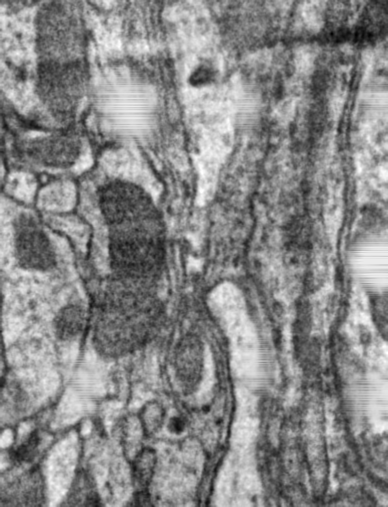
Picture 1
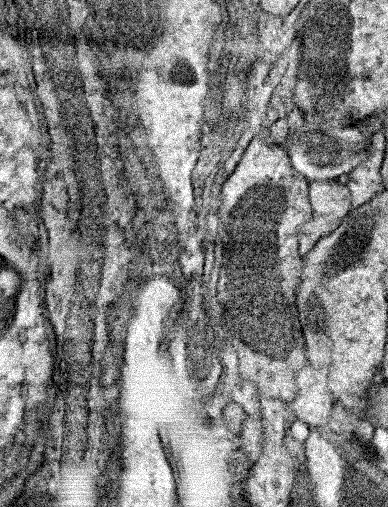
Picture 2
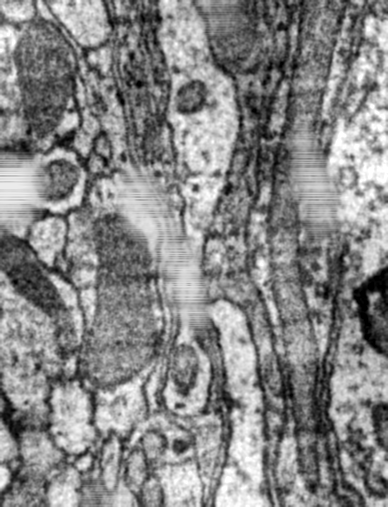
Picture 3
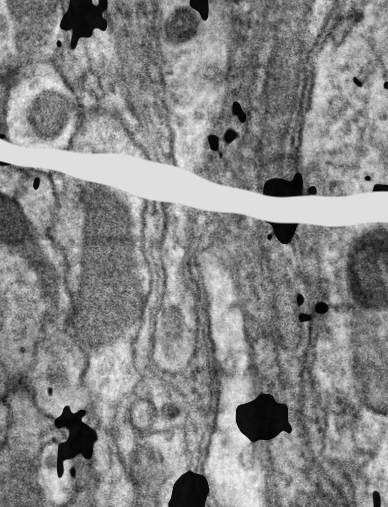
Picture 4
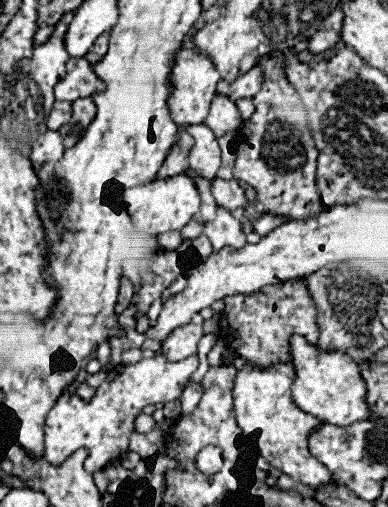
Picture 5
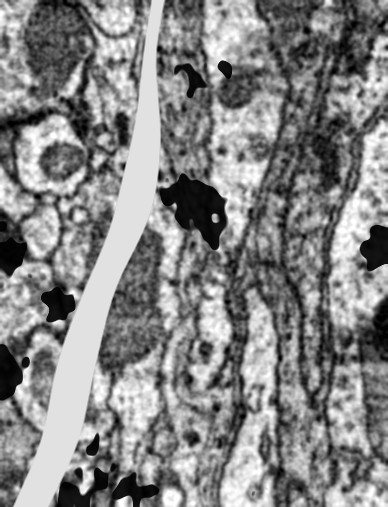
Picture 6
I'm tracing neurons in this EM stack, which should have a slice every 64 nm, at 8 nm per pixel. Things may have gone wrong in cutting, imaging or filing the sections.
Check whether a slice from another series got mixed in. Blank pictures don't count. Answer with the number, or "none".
5

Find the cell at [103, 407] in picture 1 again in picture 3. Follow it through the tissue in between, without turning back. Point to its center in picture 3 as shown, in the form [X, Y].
[112, 452]

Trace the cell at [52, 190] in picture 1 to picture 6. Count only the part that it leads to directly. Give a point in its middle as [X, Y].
[40, 231]

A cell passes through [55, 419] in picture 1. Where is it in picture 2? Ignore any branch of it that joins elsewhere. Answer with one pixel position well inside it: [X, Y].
[313, 404]

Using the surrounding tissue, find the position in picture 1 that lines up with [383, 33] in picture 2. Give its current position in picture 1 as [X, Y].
[4, 33]

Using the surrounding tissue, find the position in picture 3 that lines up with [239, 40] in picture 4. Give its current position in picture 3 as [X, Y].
[251, 114]

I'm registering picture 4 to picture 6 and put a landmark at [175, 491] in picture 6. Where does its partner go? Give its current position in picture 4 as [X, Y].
[158, 465]

